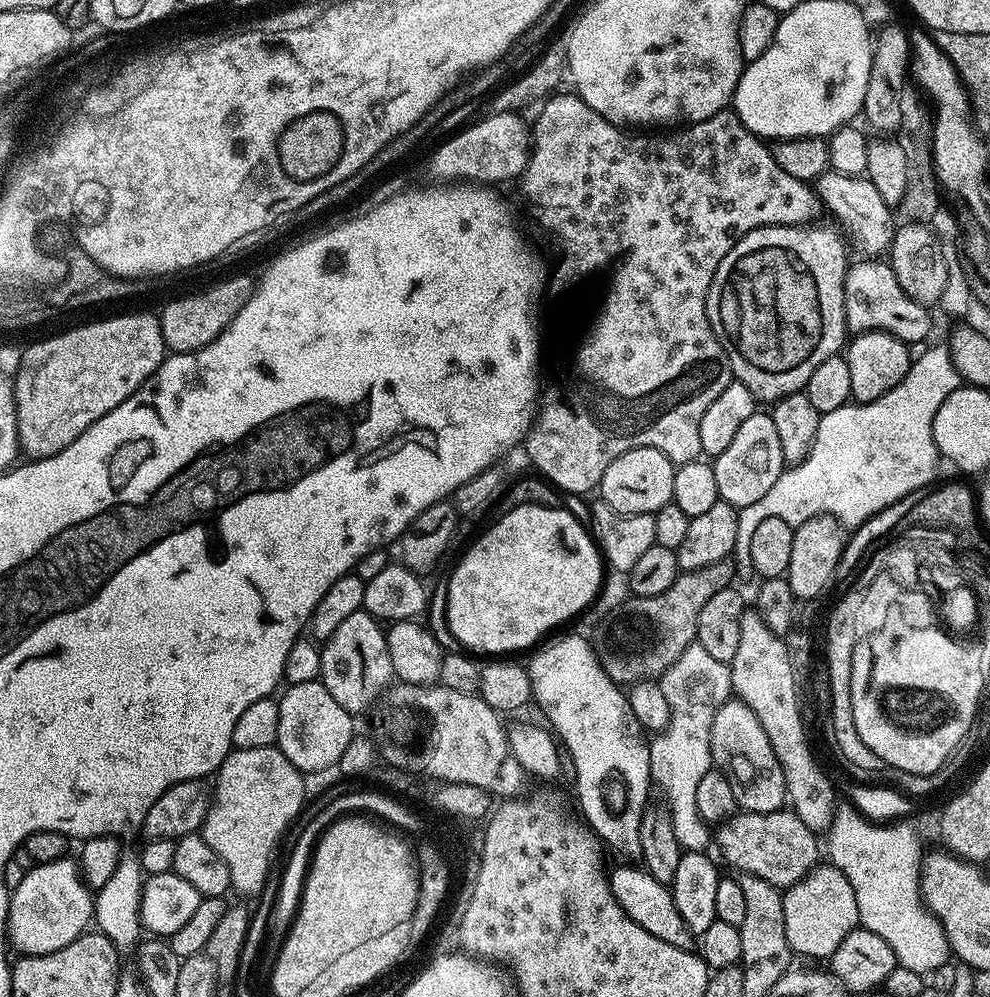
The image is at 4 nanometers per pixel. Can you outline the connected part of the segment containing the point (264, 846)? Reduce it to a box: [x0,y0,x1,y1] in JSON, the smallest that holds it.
[202,746,305,898]

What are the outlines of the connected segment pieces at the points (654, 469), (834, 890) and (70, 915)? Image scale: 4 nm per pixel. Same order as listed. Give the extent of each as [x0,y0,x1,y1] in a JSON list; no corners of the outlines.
[[598,448,677,514],[782,868,860,958],[8,858,94,956]]

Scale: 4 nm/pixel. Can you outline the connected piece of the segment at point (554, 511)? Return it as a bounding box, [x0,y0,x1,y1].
[448,504,606,654]

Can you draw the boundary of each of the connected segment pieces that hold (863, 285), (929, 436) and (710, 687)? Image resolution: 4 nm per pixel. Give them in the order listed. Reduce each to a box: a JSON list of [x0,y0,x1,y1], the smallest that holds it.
[[844,258,932,346],[732,343,962,560],[649,642,733,852]]

